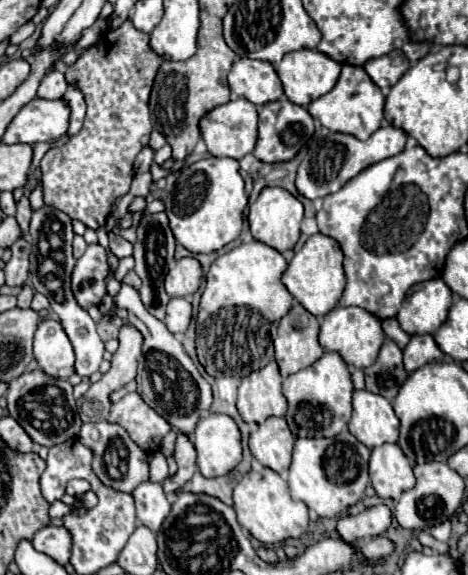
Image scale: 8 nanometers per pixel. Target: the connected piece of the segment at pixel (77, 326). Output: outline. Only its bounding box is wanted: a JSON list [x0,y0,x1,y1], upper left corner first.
[31,206,103,376]

